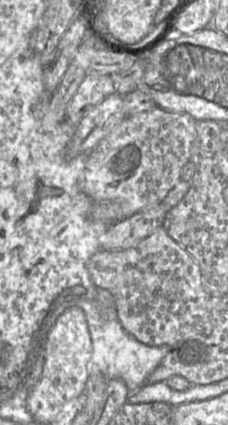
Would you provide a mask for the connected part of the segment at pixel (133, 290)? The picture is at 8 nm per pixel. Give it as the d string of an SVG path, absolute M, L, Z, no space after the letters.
M163 226L156 228L149 236L129 249L99 250L89 258L86 267L97 288L103 288L111 293L122 327L138 341L149 346L173 346L193 336L211 334L211 296L203 288L200 267L192 256L167 234Z

